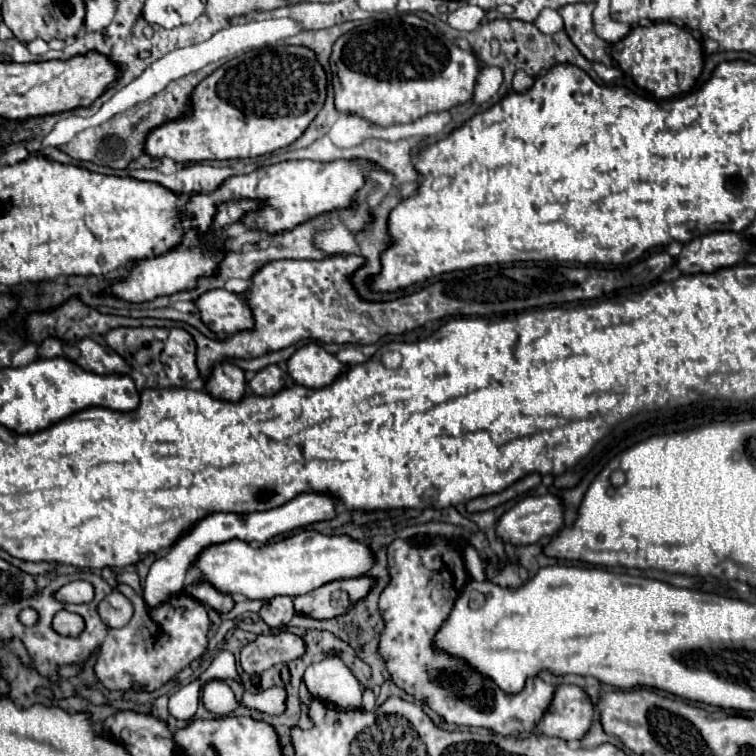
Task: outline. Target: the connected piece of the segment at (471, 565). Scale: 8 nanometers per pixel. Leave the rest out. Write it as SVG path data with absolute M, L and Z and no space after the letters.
M467 550L465 552L465 562L467 562L467 568L469 568L469 574L477 576L477 580L483 580L483 560L477 556L477 552L471 552Z

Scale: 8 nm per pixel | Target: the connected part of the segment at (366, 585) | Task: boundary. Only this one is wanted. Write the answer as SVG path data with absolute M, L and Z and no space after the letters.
M373 576L333 580L309 594L295 596L295 612L315 620L331 620L349 612L359 600L363 600L373 590L373 586Z

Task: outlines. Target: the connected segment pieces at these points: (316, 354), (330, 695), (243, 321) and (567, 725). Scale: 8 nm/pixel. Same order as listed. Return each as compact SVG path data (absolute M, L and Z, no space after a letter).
M309 342L299 348L287 362L291 378L305 388L325 388L333 384L347 366L337 360L337 356L325 352L320 345Z
M337 652L327 654L323 660L307 668L305 686L311 696L323 704L335 706L339 710L361 708L363 686Z
M227 290L205 292L195 304L199 306L201 320L217 334L233 336L235 332L255 328L253 314L247 302Z
M561 684L537 728L541 734L557 736L565 742L583 740L593 724L593 714L593 702L583 688Z

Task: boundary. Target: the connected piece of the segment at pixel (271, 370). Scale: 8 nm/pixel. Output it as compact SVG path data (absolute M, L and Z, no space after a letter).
M269 364L267 368L259 370L253 380L249 380L249 388L259 396L275 396L285 386L287 386L287 374L277 364Z

